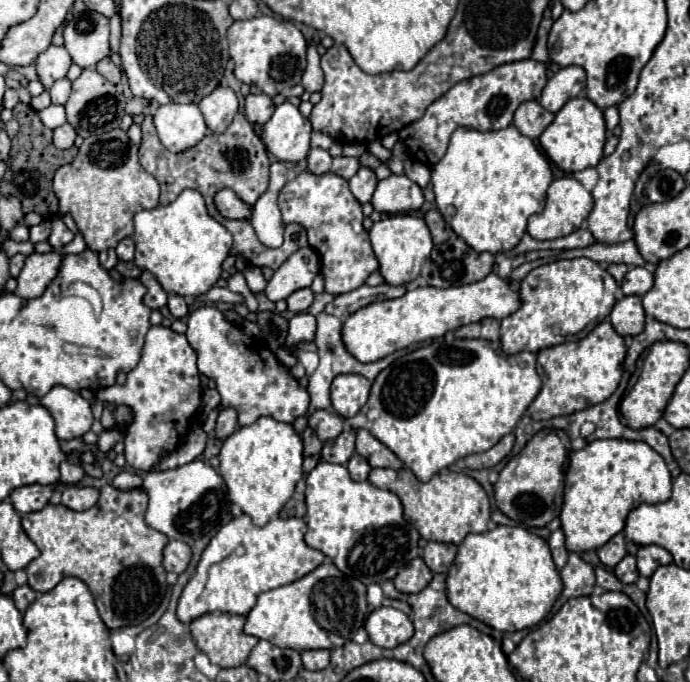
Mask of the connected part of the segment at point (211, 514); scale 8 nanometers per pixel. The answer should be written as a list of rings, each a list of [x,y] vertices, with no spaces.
[[[201,459],[171,471],[149,471],[145,475],[143,489],[149,495],[149,507],[145,513],[147,525],[187,545],[193,545],[221,523],[231,521],[225,481],[209,463]]]

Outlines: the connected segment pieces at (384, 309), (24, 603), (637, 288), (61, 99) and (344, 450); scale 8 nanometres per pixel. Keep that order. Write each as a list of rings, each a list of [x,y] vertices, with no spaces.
[[[489,273],[485,279],[469,285],[457,285],[449,289],[437,287],[415,287],[409,289],[403,297],[371,303],[343,323],[343,341],[347,351],[361,363],[379,361],[399,349],[405,349],[413,343],[423,343],[427,339],[443,337],[447,331],[455,331],[463,325],[493,317],[505,319],[521,307],[519,289],[515,289],[507,279]]]
[[[25,585],[25,587],[17,587],[11,597],[13,597],[13,601],[15,601],[15,607],[17,607],[21,613],[25,613],[27,607],[37,599],[37,593],[31,591],[29,585]]]
[[[631,267],[623,279],[623,293],[625,295],[645,295],[653,287],[653,275],[645,267]]]
[[[59,79],[51,89],[51,103],[53,105],[65,105],[67,99],[69,99],[69,93],[71,93],[71,81],[69,79]]]
[[[347,427],[339,437],[323,443],[323,461],[345,465],[355,451],[355,431]]]

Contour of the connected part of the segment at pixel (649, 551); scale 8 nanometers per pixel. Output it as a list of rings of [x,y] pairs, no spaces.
[[[643,545],[637,551],[637,571],[643,577],[651,577],[653,571],[659,565],[667,565],[671,563],[671,555],[663,549],[663,547],[655,547],[655,545]]]

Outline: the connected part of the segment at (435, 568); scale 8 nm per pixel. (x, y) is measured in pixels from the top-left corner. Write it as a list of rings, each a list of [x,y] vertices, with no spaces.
[[[431,541],[423,549],[423,561],[427,563],[427,567],[431,567],[433,573],[447,573],[455,555],[457,555],[457,545],[449,543]]]

